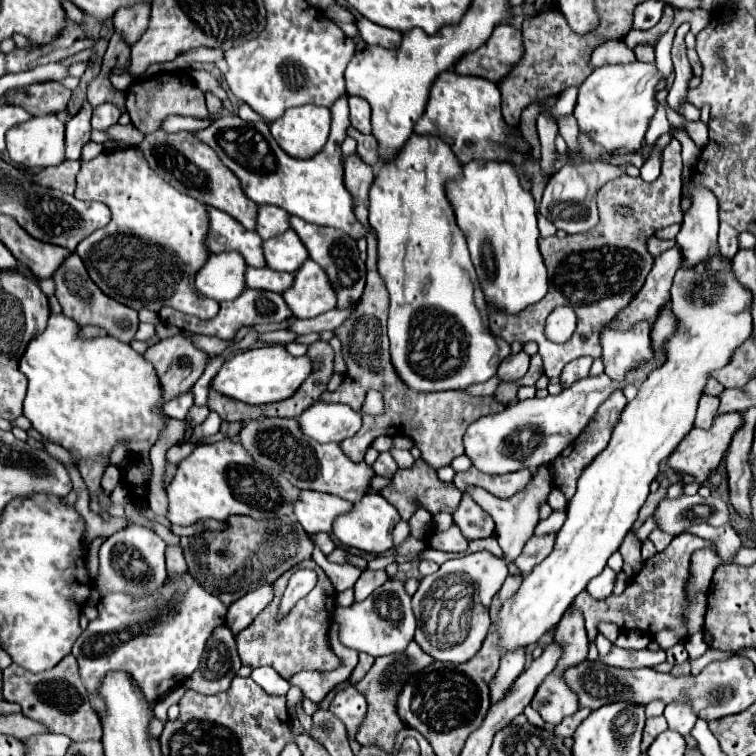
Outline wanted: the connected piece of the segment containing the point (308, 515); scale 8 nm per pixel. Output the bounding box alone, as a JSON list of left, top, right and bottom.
[294,490,352,534]

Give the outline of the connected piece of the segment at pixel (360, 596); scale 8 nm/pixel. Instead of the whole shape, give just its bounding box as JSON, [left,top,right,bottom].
[354,570,388,602]

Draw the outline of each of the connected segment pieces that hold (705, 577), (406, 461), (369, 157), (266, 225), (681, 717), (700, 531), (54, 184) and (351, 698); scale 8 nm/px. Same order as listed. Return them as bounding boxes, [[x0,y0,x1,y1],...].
[[686,550,720,598],[390,450,414,468],[348,128,378,168],[256,204,290,240],[663,702,697,736],[686,521,742,566],[34,160,80,194],[330,686,366,738]]

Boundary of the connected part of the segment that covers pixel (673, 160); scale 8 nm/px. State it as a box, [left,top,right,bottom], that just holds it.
[490,138,682,378]

